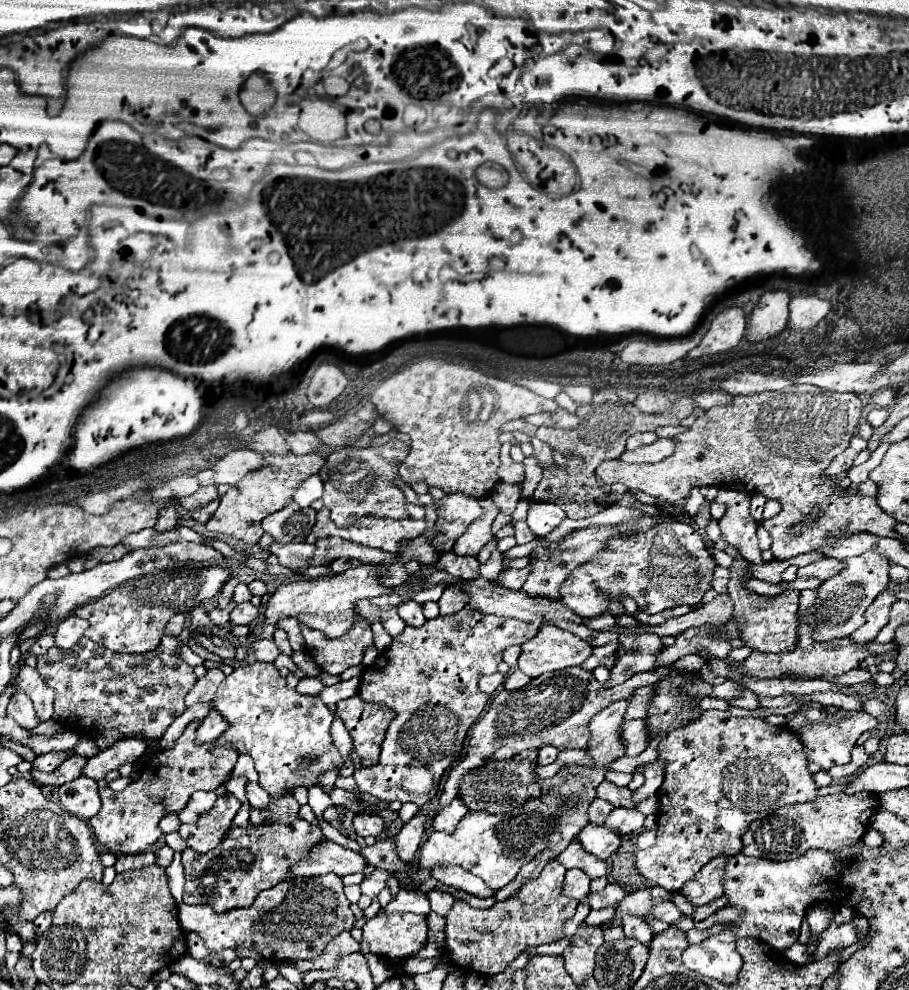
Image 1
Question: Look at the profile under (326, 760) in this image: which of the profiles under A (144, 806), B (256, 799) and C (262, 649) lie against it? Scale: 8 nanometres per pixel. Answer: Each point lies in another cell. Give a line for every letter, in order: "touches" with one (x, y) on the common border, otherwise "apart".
A: touches (224, 745)
B: touches (264, 789)
C: touches (264, 662)

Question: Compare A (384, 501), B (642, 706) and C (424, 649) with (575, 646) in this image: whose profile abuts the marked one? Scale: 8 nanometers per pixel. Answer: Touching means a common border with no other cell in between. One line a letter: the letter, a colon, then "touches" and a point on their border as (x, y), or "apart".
A: apart
B: apart
C: touches (533, 636)

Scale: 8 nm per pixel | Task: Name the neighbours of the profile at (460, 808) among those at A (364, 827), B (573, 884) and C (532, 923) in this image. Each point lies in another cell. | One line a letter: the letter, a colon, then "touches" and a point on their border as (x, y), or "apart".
A: apart
B: apart
C: apart

